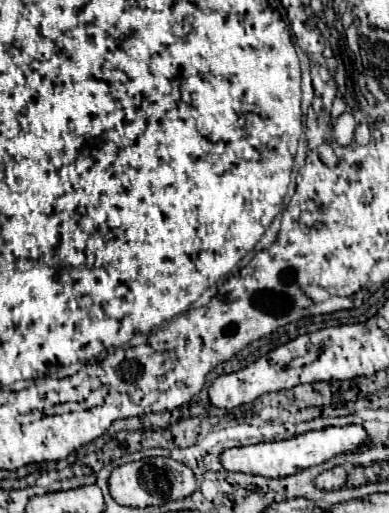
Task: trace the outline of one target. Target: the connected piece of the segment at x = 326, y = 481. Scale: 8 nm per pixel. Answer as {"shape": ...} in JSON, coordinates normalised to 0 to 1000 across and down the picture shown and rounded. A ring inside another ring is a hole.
{"shape":[[[861,908],[820,924],[820,932],[810,932],[810,947],[820,955],[871,955],[887,947],[887,936],[892,936],[892,916],[877,908]]]}

